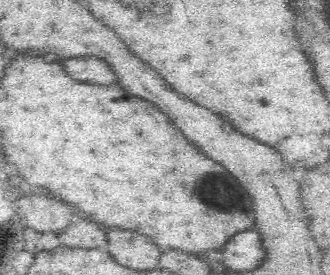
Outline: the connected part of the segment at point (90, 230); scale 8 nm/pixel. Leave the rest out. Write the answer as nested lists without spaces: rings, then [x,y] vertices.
[[[92,221],[70,223],[62,233],[58,233],[60,245],[64,247],[80,247],[80,249],[98,249],[106,245],[106,233]]]

